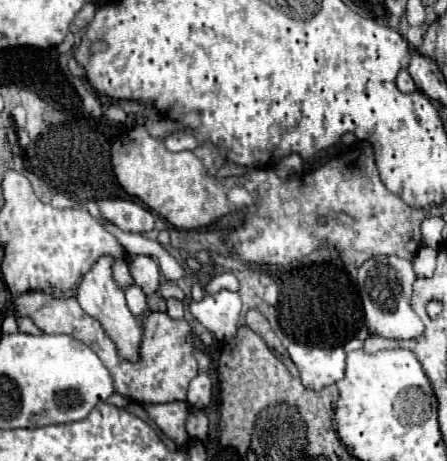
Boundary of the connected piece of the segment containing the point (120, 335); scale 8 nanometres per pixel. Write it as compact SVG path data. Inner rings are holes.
M101 257L101 261L97 261L97 265L93 265L93 269L83 277L83 281L77 289L77 301L79 301L79 305L83 307L85 313L89 313L91 317L95 317L103 325L105 333L117 345L119 357L135 363L135 361L141 359L139 357L139 345L141 345L141 339L143 339L143 331L139 327L139 321L129 311L123 291L117 289L117 285L113 285L111 265L113 265L113 261L109 261L109 257Z

